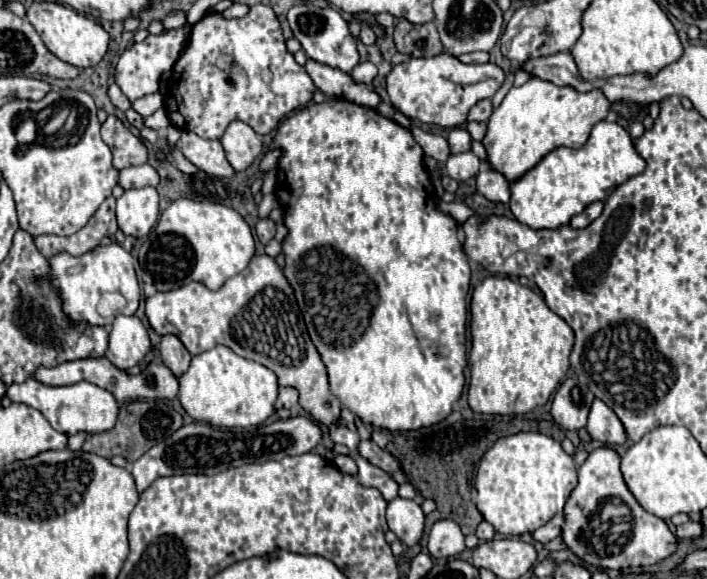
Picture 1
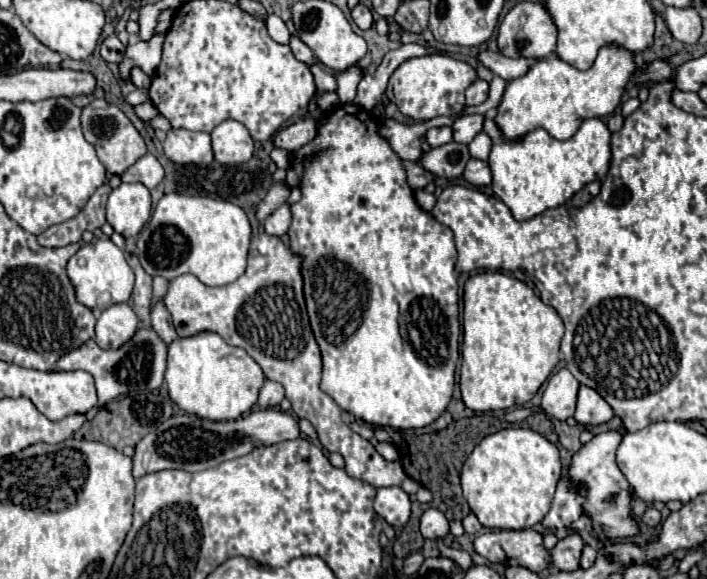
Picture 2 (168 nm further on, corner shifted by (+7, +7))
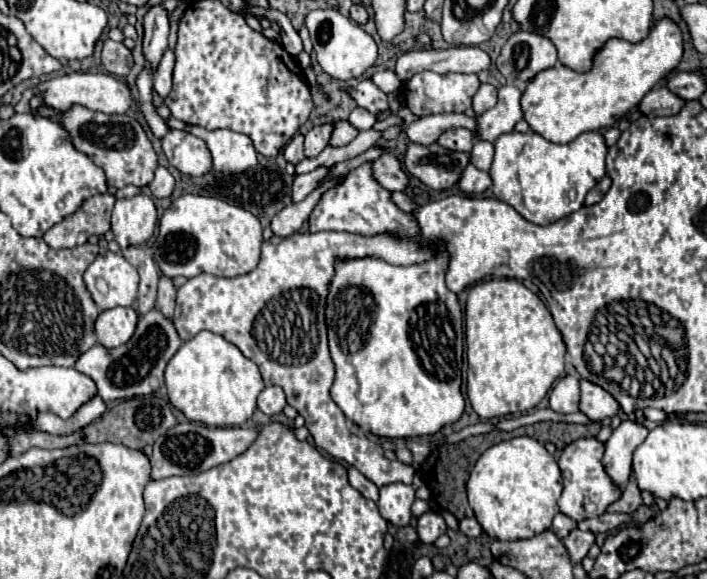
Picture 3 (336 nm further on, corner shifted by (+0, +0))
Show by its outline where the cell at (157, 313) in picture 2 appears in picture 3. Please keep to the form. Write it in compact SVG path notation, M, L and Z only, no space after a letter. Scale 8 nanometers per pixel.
M165 275L159 277L159 293L157 293L157 307L163 315L173 317L173 309L175 309L175 295L177 289L173 287L173 281L167 279Z

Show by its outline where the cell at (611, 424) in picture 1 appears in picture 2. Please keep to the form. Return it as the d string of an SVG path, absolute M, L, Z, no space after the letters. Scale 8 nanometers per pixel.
M580 386L578 392L578 406L574 420L582 426L598 426L604 422L610 422L614 418L614 410L608 406L608 402L592 388Z

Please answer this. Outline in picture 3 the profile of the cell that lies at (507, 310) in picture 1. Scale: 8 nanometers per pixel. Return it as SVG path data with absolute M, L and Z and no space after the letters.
M491 278L471 287L465 305L467 339L467 398L481 419L525 413L533 409L563 373L565 343L543 301L523 283L511 278Z

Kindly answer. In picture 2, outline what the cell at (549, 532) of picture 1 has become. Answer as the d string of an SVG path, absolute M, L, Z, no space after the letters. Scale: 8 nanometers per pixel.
M566 478L560 480L556 494L554 494L554 502L550 512L544 516L542 526L546 530L566 530L574 520L580 518L582 514L582 490L570 492L570 484Z

